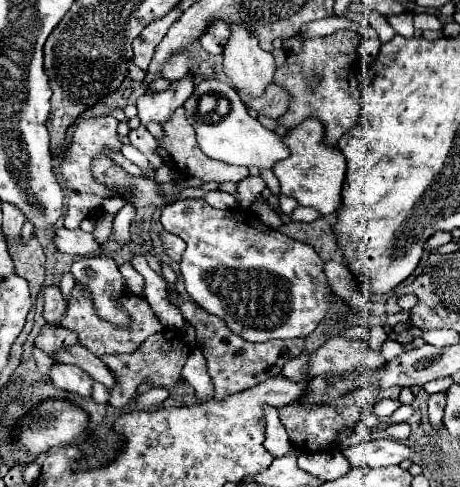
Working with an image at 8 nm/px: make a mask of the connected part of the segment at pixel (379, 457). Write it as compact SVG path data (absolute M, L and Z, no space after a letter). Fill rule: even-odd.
M389 437L357 443L349 449L343 449L343 453L347 455L351 467L359 469L379 469L399 465L403 459L411 459L411 449Z

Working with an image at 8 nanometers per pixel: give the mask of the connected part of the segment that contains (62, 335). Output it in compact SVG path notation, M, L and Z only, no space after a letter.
M45 323L43 329L39 331L39 335L35 337L35 345L39 349L43 349L45 353L53 355L57 349L63 349L63 347L69 347L77 343L77 337L75 337L75 331L63 327L63 325L49 325Z

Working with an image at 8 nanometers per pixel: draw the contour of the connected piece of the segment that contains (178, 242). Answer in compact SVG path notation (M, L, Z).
M167 231L161 233L161 241L163 241L163 247L165 247L165 253L167 253L175 263L179 263L179 261L181 261L181 255L183 255L183 251L185 251L185 241L183 241L181 237L177 237L177 235L167 233Z

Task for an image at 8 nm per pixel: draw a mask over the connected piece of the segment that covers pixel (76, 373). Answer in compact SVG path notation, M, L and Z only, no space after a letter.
M55 363L49 371L49 379L53 381L55 387L79 393L83 397L91 395L91 377L83 373L83 369L75 365L65 365L65 363Z

